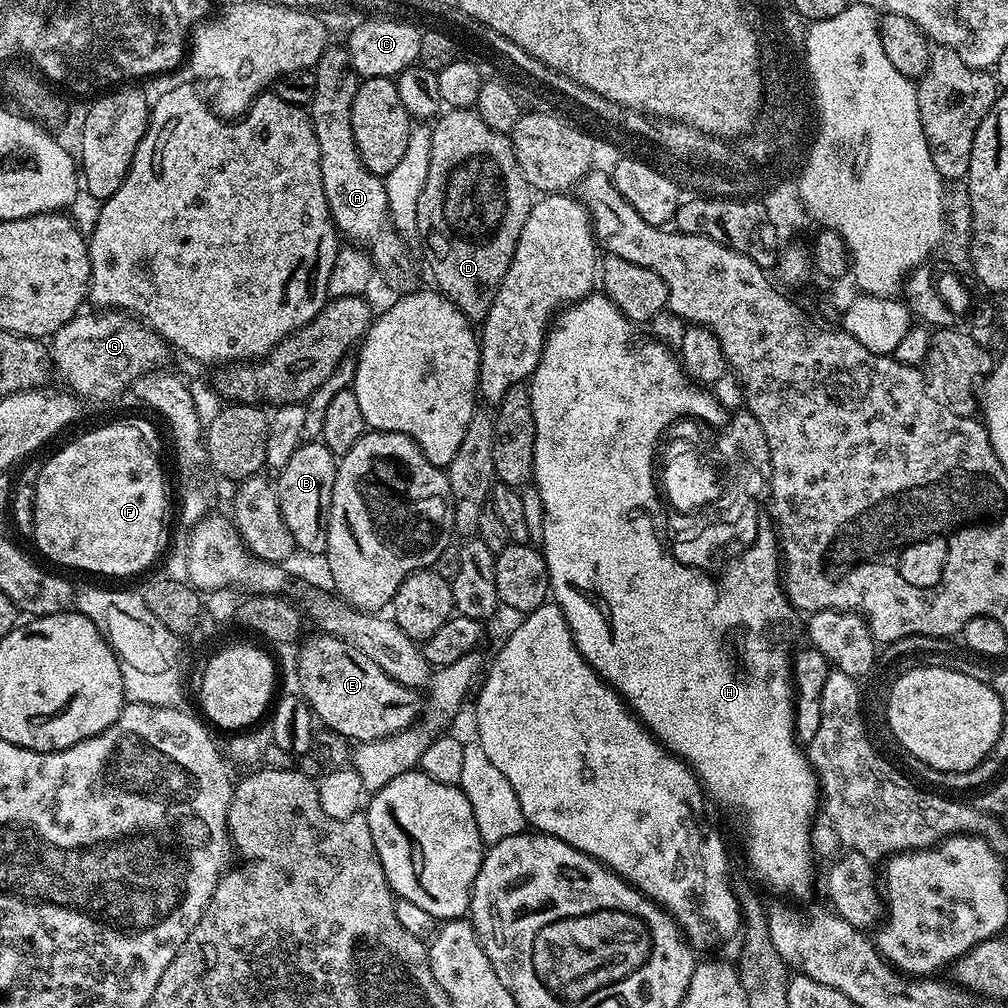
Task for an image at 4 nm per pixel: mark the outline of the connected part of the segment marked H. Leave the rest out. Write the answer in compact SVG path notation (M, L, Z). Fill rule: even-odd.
M589 294L582 300L569 303L567 307L553 319L548 329L548 336L544 339L542 358L530 377L528 393L530 394L530 402L532 403L532 409L534 410L534 430L536 431L531 479L534 481L535 488L541 496L542 506L544 507L544 528L541 530L539 539L542 541L544 561L548 567L548 587L550 589L550 596L555 604L563 610L566 622L572 631L572 642L582 654L584 661L586 661L586 663L588 663L589 666L620 695L621 700L623 700L624 703L631 708L633 714L644 723L644 727L647 728L673 756L679 756L681 760L685 760L688 763L692 771L695 772L696 778L700 781L705 793L707 793L711 799L713 796L722 807L734 808L744 815L744 852L748 855L748 864L752 867L753 874L756 875L762 883L769 884L772 888L780 888L786 892L793 892L796 896L804 896L808 892L808 887L812 884L812 815L814 815L815 812L817 815L818 805L821 803L822 797L820 794L820 781L816 779L816 771L812 769L812 763L808 761L805 749L802 747L800 741L796 739L796 726L798 721L796 719L796 702L794 699L794 685L792 682L792 656L790 655L790 651L788 652L788 639L792 636L792 623L795 622L796 616L798 617L798 612L797 609L792 607L791 602L788 600L788 596L784 593L784 586L782 583L782 557L780 555L778 537L771 527L761 527L756 540L749 543L747 547L743 549L742 552L745 552L725 570L724 577L722 577L720 581L711 580L711 578L708 577L709 573L707 571L699 568L687 568L684 565L680 565L672 556L671 551L666 550L666 544L663 544L663 542L660 541L660 536L656 533L656 520L652 517L660 508L659 502L656 501L658 480L655 475L652 477L652 451L654 451L654 453L657 451L658 445L661 443L666 429L669 426L674 425L677 421L682 421L685 418L691 418L697 422L712 420L715 416L722 415L724 408L710 393L708 393L711 391L709 391L707 387L694 384L688 379L688 375L684 373L684 366L680 363L677 353L673 351L673 349L671 352L666 345L659 344L656 340L647 340L642 333L636 331L640 331L638 330L637 325L633 323L633 321L626 319L622 314L622 310L618 310L618 306L614 306L614 302L609 296L603 294Z

